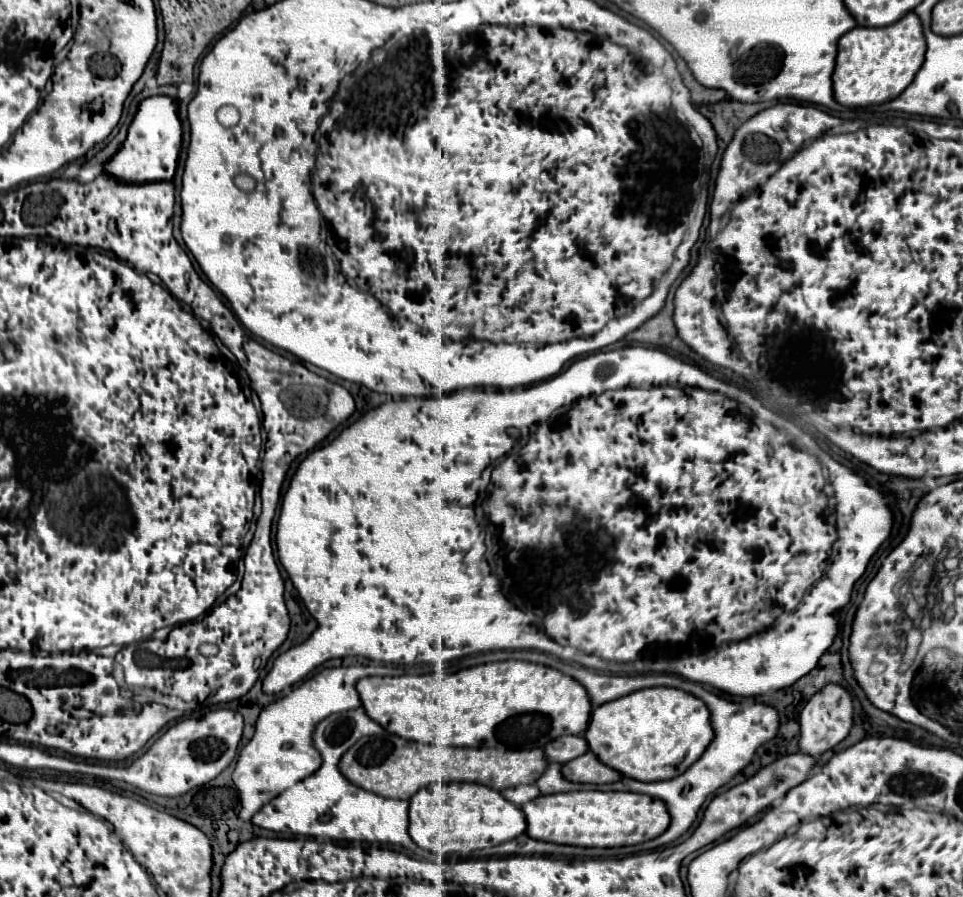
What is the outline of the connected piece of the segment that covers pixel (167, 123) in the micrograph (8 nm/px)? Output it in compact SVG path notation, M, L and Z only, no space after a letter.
M169 95L147 97L139 103L137 113L129 125L127 139L123 147L109 159L105 171L127 183L169 181L173 179L177 169L181 141L183 141L183 129L177 115L177 99Z

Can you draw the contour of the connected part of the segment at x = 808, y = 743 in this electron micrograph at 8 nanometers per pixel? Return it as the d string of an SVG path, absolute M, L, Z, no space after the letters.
M827 685L819 691L819 695L813 695L813 699L805 705L801 713L801 739L799 739L799 753L805 753L809 757L821 757L825 751L833 749L839 741L843 741L851 729L853 719L853 703L851 695L841 689L839 685Z

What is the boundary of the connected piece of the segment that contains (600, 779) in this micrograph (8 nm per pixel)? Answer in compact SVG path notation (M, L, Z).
M591 751L585 755L569 761L563 765L563 775L569 781L581 781L581 783L615 783L621 779L621 773L613 771L611 767L605 767L597 757L593 757Z

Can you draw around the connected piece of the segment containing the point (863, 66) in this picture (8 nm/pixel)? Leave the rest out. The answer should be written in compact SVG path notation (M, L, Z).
M911 11L889 27L855 27L839 39L839 55L833 73L835 99L847 107L885 103L905 91L925 59L925 37L919 17Z

